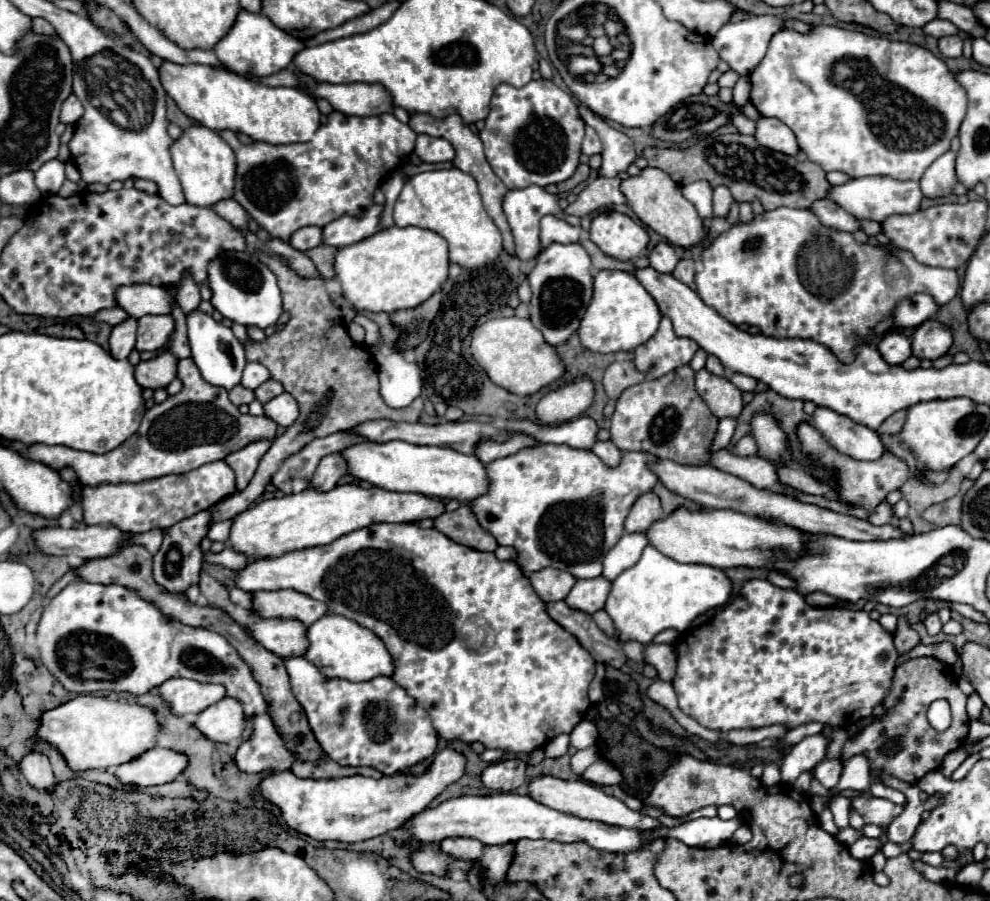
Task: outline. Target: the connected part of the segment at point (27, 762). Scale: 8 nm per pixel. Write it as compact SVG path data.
M31 749L23 759L21 759L21 771L27 777L27 781L35 787L35 789L47 789L53 791L57 787L57 779L53 775L51 763L47 759L47 755L43 755L37 749Z

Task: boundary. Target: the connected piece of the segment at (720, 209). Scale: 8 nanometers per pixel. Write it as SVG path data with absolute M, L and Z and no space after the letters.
M719 185L713 193L713 209L715 209L715 217L725 217L729 213L729 207L733 203L733 197L729 193L729 189L725 189L725 185Z

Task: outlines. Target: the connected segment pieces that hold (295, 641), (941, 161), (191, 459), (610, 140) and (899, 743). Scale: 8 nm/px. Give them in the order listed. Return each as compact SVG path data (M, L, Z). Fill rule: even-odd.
M259 619L247 629L267 651L281 659L301 657L305 655L305 649L309 649L309 639L305 637L307 625L301 625L301 621Z
M947 151L939 159L933 161L933 165L925 171L921 177L921 191L927 197L945 197L951 193L951 187L955 185L955 153Z
M181 359L177 365L177 377L183 381L183 389L177 395L169 395L163 403L153 405L137 429L125 443L117 449L95 455L87 451L77 451L71 447L49 447L41 443L21 443L5 441L5 447L19 453L25 459L39 461L55 471L71 467L77 473L81 485L101 485L101 483L139 483L145 479L155 479L171 473L187 473L205 463L225 459L229 453L243 449L245 445L259 439L275 439L277 423L267 417L243 415L227 397L227 389L209 385L193 359Z
M581 105L579 113L581 113L581 119L597 131L597 135L603 143L603 153L601 153L603 165L599 169L599 175L615 177L617 173L627 171L627 167L637 159L633 141L625 133L621 133L621 131L613 129L609 123L605 123L605 119L591 113L587 107Z
M935 657L909 659L893 675L889 697L885 697L883 701L885 715L877 717L871 725L867 725L857 739L849 739L845 743L841 759L849 759L855 753L865 753L871 763L871 771L881 769L893 777L899 777L901 781L917 783L925 773L939 769L947 753L951 753L953 749L965 743L967 731L969 731L965 701L967 701L967 695L957 687L953 673L947 665L943 665ZM937 699L949 701L953 721L947 731L943 733L935 731L935 739L933 739L933 727L929 725L925 713L927 713L927 707Z

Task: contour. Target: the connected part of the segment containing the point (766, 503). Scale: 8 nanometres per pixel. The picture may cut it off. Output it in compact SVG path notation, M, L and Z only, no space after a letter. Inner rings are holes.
M659 459L657 463L651 465L651 469L657 473L657 477L661 479L661 483L667 489L703 505L705 509L733 509L733 511L739 511L745 515L771 517L771 519L777 519L777 521L791 525L799 531L805 531L805 533L813 533L813 535L825 533L825 535L835 535L835 537L843 537L843 539L851 539L851 541L887 541L887 539L907 537L903 531L899 531L895 527L895 523L875 527L869 521L849 517L849 515L839 515L829 509L821 509L817 505L807 505L807 503L795 501L789 495L779 495L779 493L769 493L767 489L757 489L757 487L749 485L747 481L741 481L739 477L719 471L715 467L709 467L709 465L689 467L689 465L679 465L675 461L669 461L669 459Z

